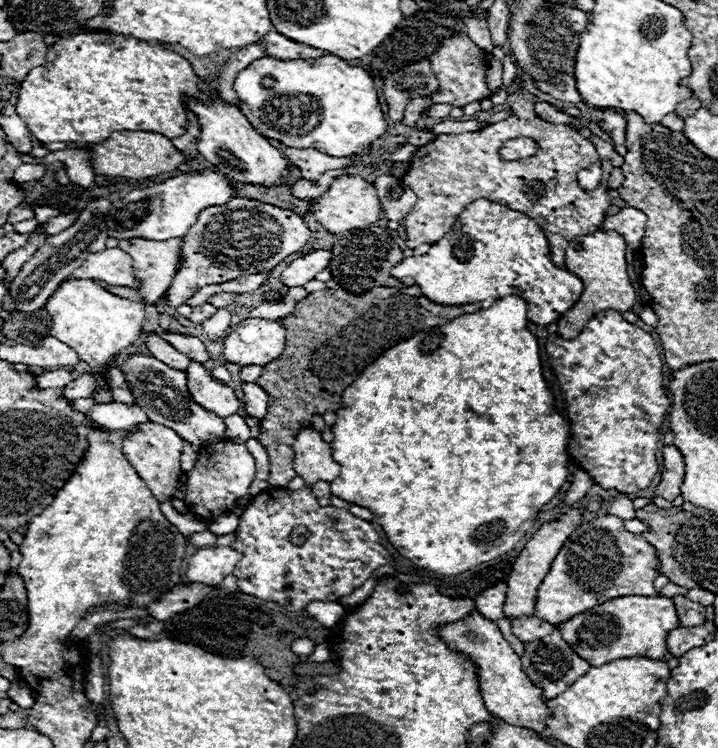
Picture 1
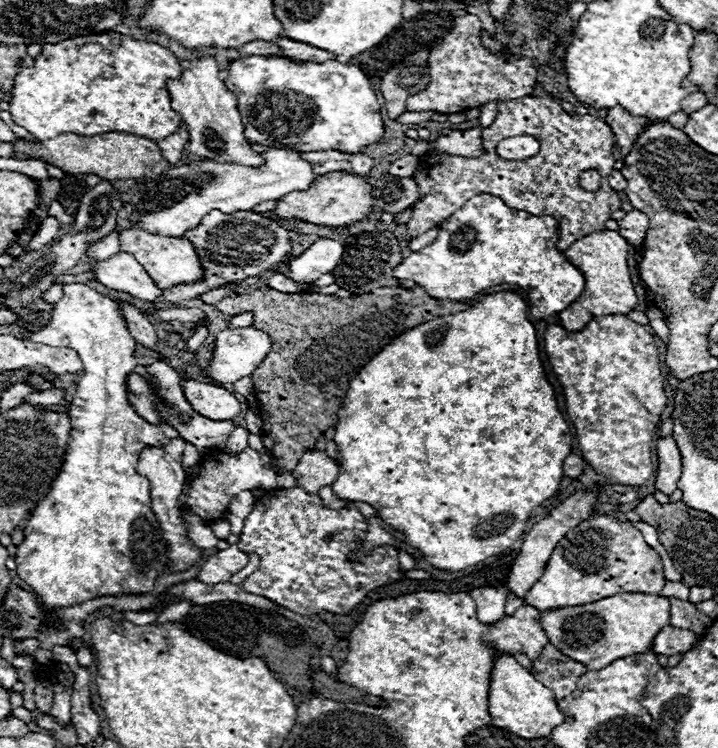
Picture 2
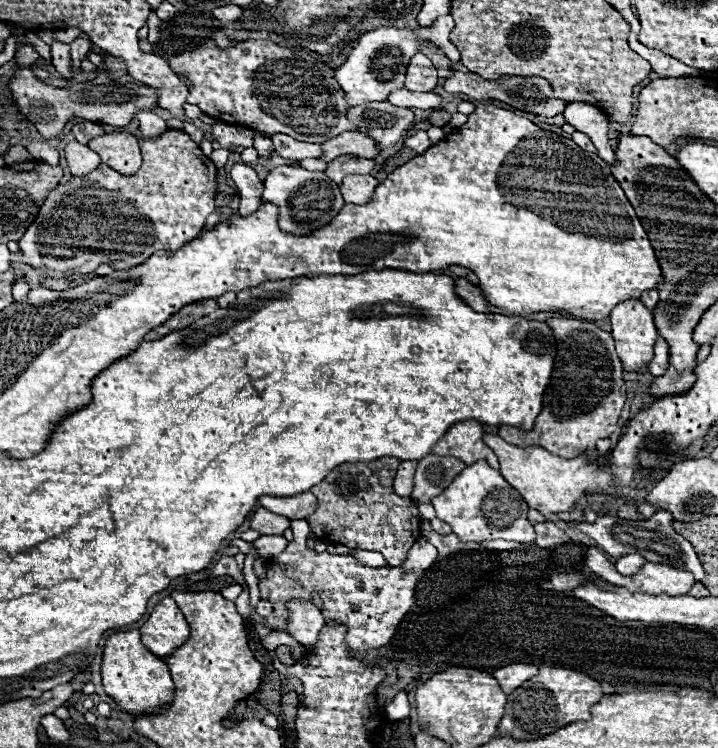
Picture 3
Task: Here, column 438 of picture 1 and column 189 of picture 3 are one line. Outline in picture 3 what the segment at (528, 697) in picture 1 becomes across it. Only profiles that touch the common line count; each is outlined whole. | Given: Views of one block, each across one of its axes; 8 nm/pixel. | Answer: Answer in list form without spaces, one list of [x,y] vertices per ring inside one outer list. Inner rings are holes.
[[[164,598],[140,628],[140,634],[142,644],[150,648],[152,654],[168,658],[168,654],[174,654],[174,650],[190,638],[190,628],[176,602]]]

